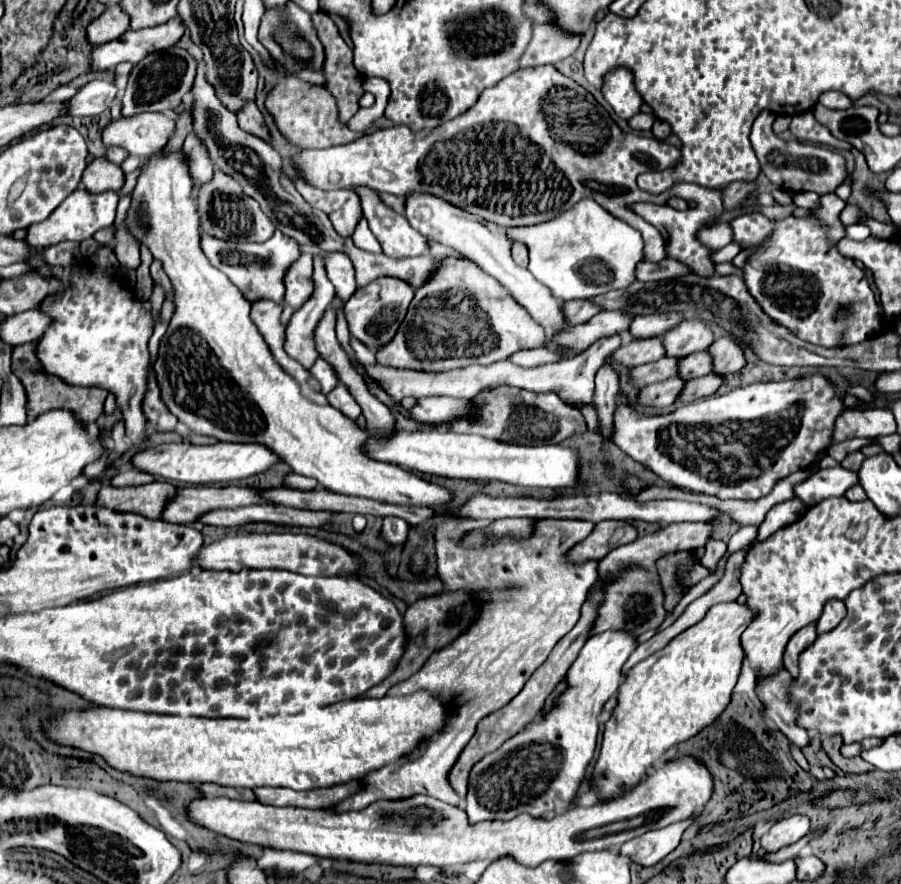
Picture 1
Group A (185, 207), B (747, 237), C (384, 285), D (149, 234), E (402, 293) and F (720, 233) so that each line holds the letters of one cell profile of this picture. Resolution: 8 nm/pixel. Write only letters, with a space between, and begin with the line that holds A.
A D
B
C E
F

